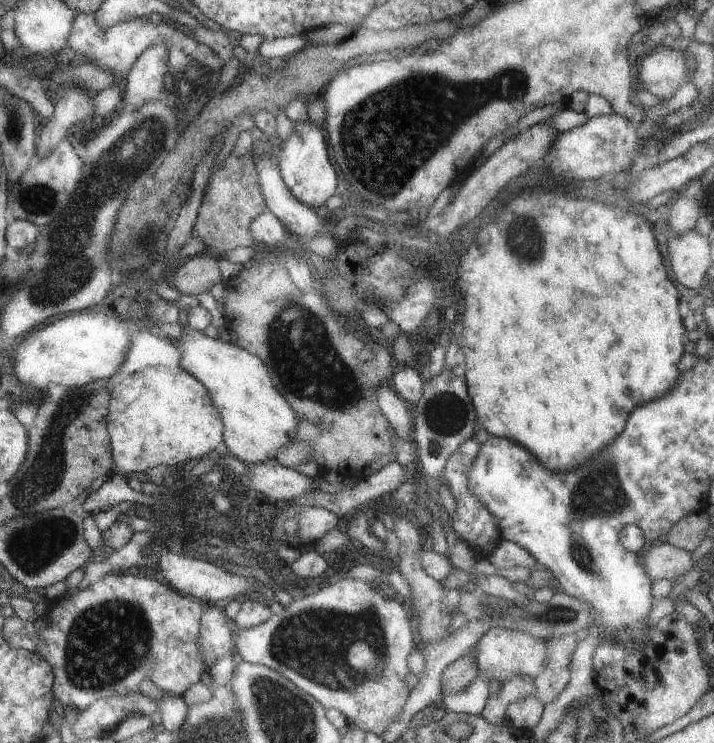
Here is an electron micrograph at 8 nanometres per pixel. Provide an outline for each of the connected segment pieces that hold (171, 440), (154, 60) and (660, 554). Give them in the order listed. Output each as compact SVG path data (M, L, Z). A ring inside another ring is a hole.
M157 365L136 370L116 384L109 396L105 428L109 434L113 470L121 476L135 476L157 464L177 471L187 460L201 458L221 447L223 426L217 408L211 404L205 388L178 366Z
M157 42L157 44L151 44L151 46L145 48L145 50L133 61L131 68L129 68L129 72L125 75L127 78L124 82L124 88L118 109L130 111L133 110L133 108L139 108L142 102L163 100L163 98L165 98L166 88L164 87L164 84L167 82L167 73L167 44L165 44L165 42Z
M667 542L651 546L639 556L650 581L669 579L669 582L674 583L695 565L691 553L675 548Z

